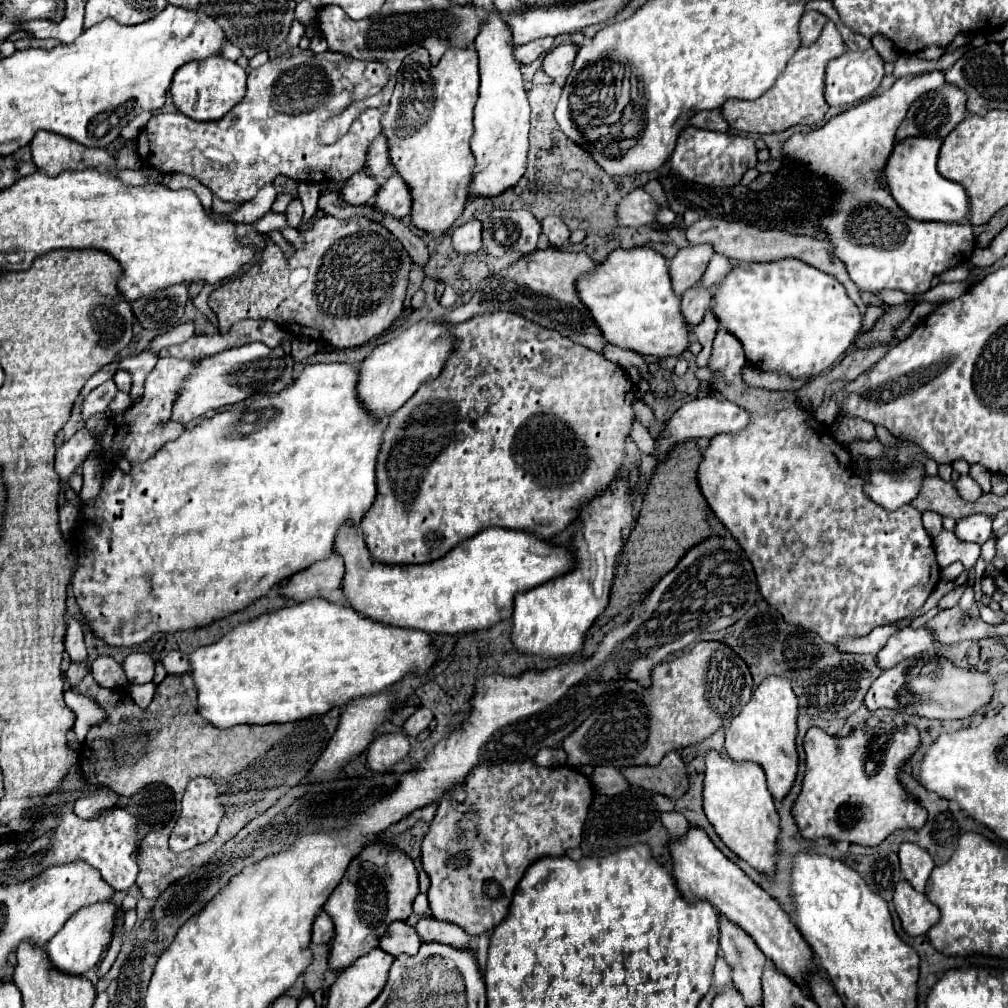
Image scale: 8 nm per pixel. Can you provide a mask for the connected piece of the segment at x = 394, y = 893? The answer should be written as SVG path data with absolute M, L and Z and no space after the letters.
M381 842L365 846L363 852L353 858L341 884L331 892L323 910L333 918L335 936L331 940L329 968L343 972L361 954L379 946L387 926L395 920L407 920L413 912L413 900L419 894L417 870L409 856L391 856L393 852Z

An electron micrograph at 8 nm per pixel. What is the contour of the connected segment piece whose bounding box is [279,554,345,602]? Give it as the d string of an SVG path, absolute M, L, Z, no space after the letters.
M331 554L325 560L315 562L311 568L291 576L281 588L281 596L291 598L295 602L303 602L309 598L329 598L331 592L341 588L341 580L345 574L343 558Z

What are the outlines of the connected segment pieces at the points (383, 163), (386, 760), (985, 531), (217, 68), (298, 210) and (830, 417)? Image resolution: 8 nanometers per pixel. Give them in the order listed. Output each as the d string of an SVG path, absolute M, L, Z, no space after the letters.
M379 134L373 144L369 144L369 152L367 152L367 164L365 164L367 172L371 176L375 176L379 182L387 180L395 170L389 162L389 152L387 152L387 140L383 134Z
M401 732L377 734L365 754L367 754L367 764L375 772L385 772L395 762L403 760L409 754L409 740Z
M967 516L957 520L955 536L963 542L983 544L991 536L991 516Z
M209 56L201 62L183 64L171 82L171 96L177 110L193 120L219 120L245 96L245 70L223 56Z
M299 198L291 200L291 204L289 204L287 210L285 210L285 216L287 216L287 224L289 224L289 226L297 228L297 226L301 224L301 218L303 218L303 204L301 204Z
M832 395L824 399L815 413L815 418L827 425L830 425L837 417L839 408L835 397Z

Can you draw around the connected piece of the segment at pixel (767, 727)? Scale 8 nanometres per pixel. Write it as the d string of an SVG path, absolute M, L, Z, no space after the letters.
M769 676L769 680L765 680L761 686L757 686L753 690L751 700L741 710L741 714L737 718L733 718L733 722L731 722L731 726L725 734L725 750L735 762L755 762L755 764L759 764L763 768L765 776L767 776L769 792L773 794L775 800L783 800L789 794L789 790L793 788L795 778L797 778L799 754L797 754L795 738L797 738L797 696L795 696L795 692L791 688L791 682L787 678Z

